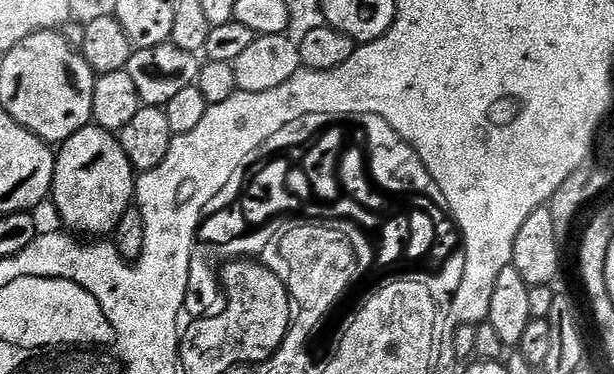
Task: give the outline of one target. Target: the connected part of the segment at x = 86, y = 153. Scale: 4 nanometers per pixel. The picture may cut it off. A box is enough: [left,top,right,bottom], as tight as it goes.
[51,127,137,239]

